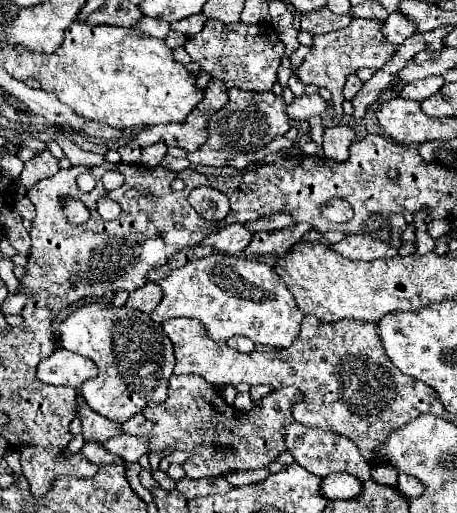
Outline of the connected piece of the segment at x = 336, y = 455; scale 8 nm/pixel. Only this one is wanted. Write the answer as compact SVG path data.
M289 423L289 425L285 425L283 437L285 437L287 451L295 457L295 461L301 467L305 467L309 473L315 473L317 477L327 477L331 473L345 471L345 473L357 477L359 481L371 479L371 473L369 473L371 465L359 453L357 445L339 433L331 433L329 429L319 429L319 427L307 427L301 423Z

